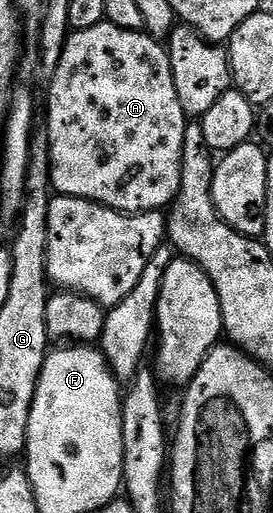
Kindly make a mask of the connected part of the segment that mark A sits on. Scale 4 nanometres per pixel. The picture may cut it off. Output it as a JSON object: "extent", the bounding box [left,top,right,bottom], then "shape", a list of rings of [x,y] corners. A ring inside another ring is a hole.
{"extent":[45,21,189,215],"shape":[[[106,21],[93,25],[93,29],[72,31],[67,37],[65,53],[61,53],[61,65],[57,65],[57,73],[51,86],[46,88],[45,95],[47,95],[45,134],[47,144],[51,146],[51,186],[58,194],[68,195],[74,199],[88,199],[91,203],[99,203],[114,211],[122,211],[125,215],[141,215],[148,211],[162,212],[170,208],[175,198],[179,196],[179,186],[183,180],[183,146],[189,118],[182,111],[178,101],[168,48],[160,40],[151,38],[144,30],[121,29]]]}

